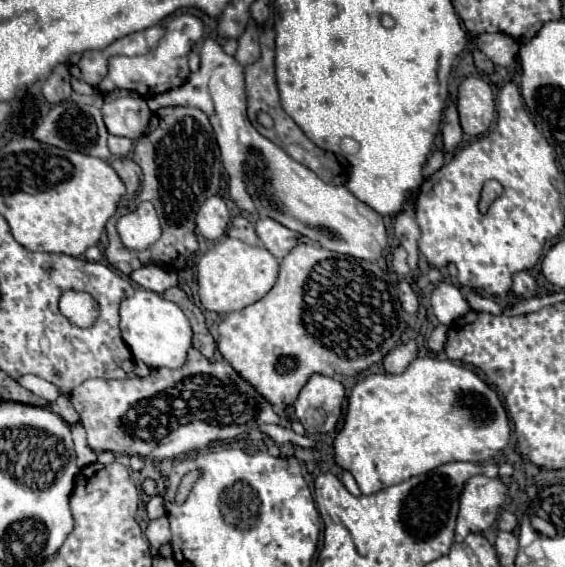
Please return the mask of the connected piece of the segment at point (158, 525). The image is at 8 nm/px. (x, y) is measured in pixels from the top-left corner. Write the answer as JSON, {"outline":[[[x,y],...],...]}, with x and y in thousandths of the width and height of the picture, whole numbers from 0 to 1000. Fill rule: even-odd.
{"outline":[[[280,912],[280,915],[262,919],[262,929],[258,929],[255,944],[258,944],[258,951],[265,954],[269,965],[283,965],[283,961],[290,961],[290,958],[301,958],[304,944],[301,944],[297,915],[294,915],[294,912]]]}

